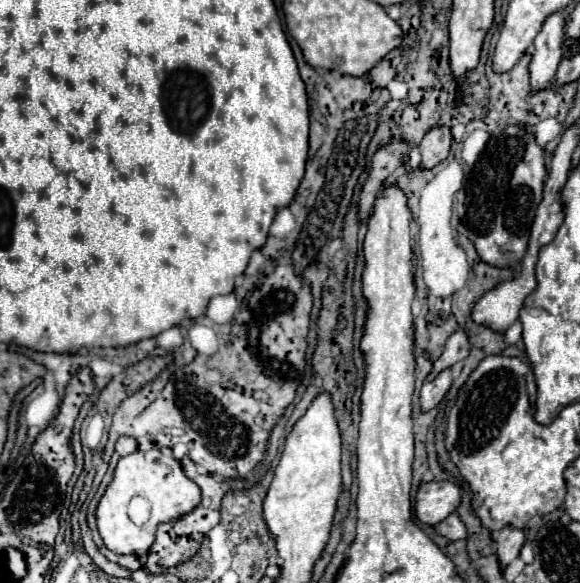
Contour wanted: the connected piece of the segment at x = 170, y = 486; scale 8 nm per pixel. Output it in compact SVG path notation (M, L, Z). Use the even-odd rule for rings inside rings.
M136 451L118 461L114 477L98 503L98 533L104 545L114 553L144 555L154 543L154 529L160 523L182 517L182 513L190 513L190 509L198 505L198 501L198 485L184 475L180 463L172 457L170 451Z

